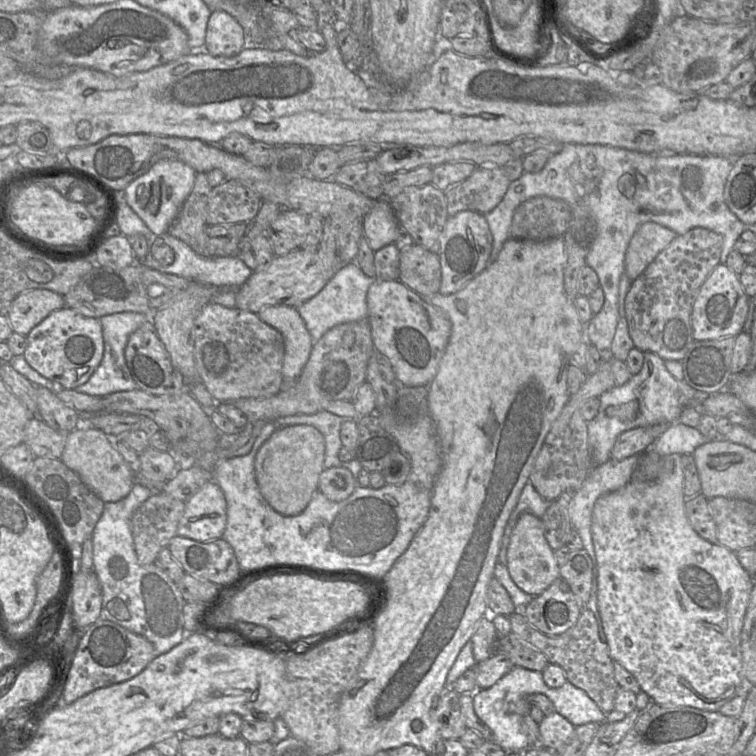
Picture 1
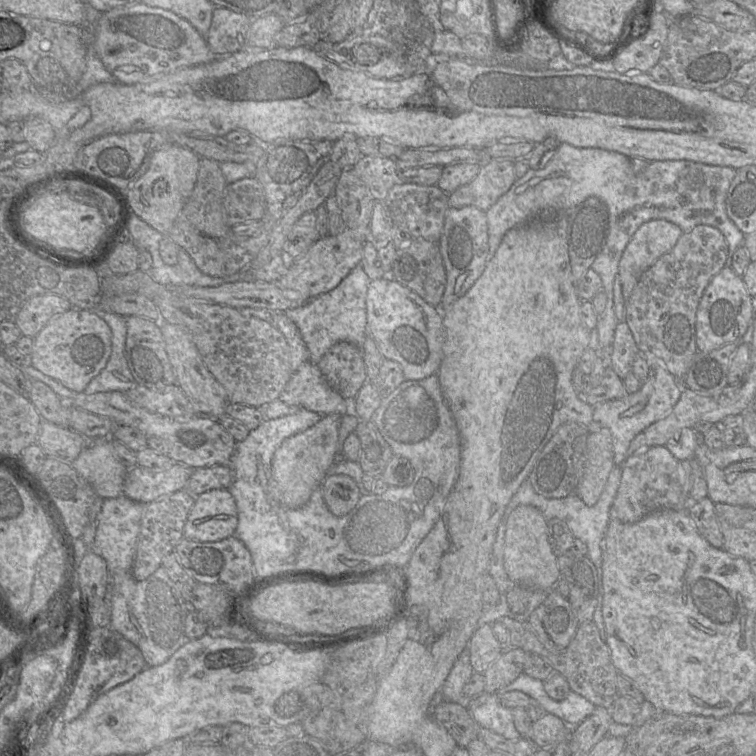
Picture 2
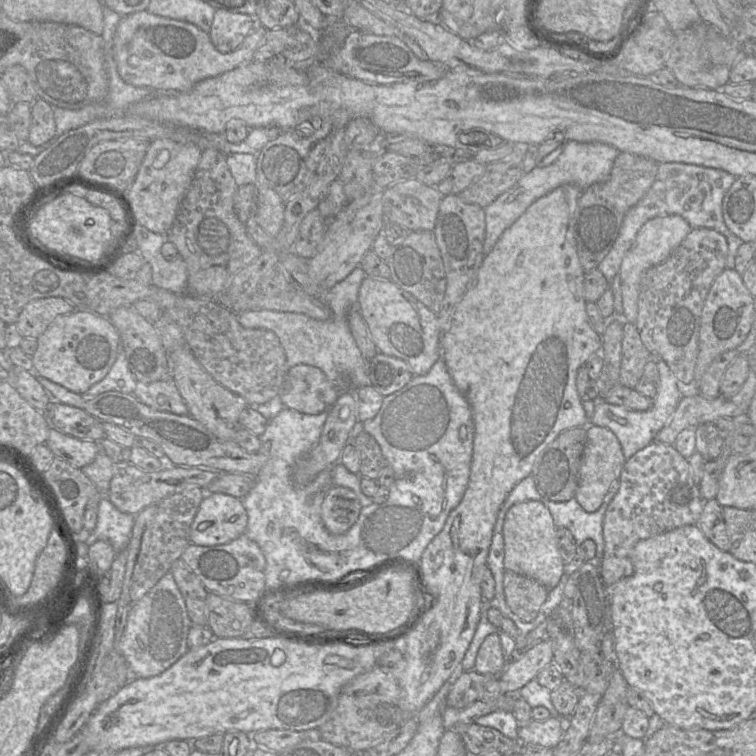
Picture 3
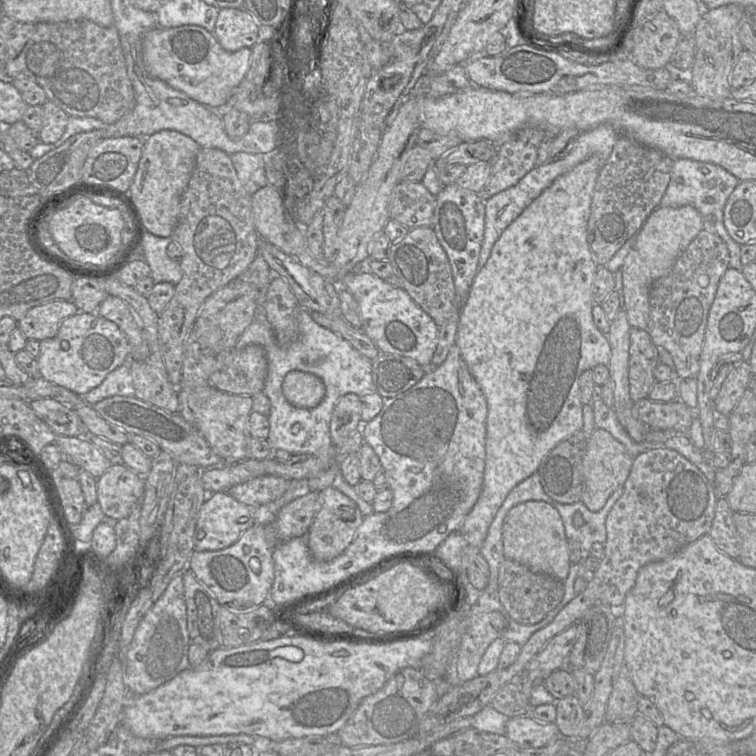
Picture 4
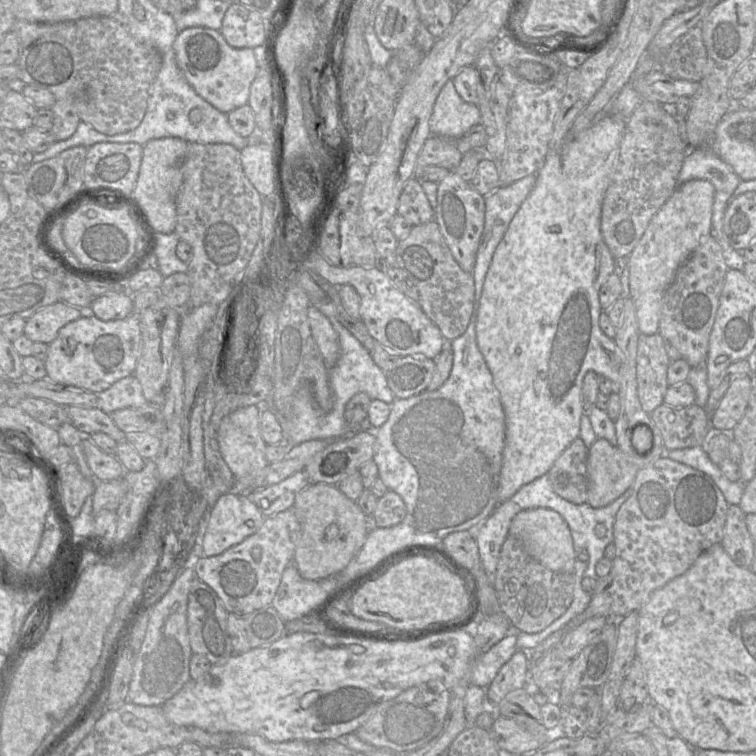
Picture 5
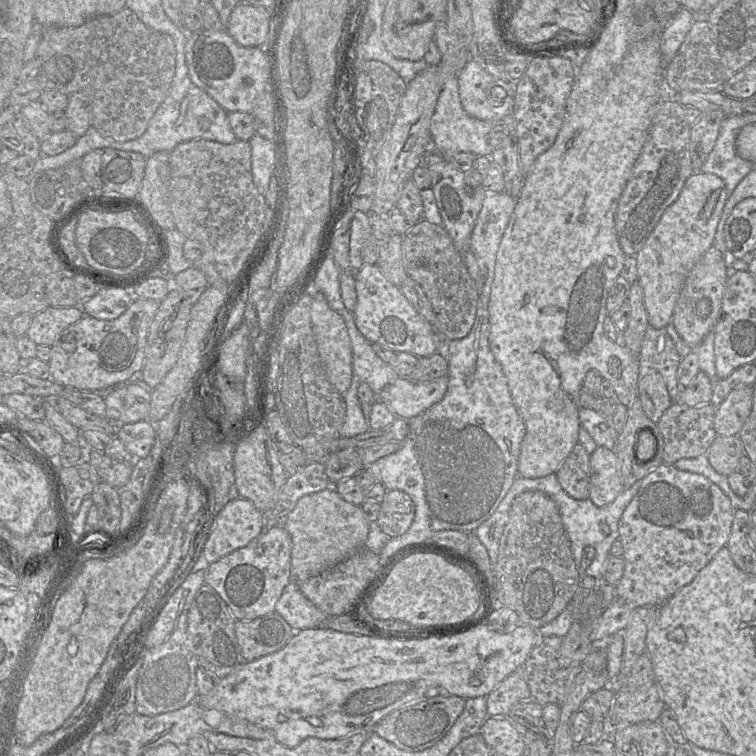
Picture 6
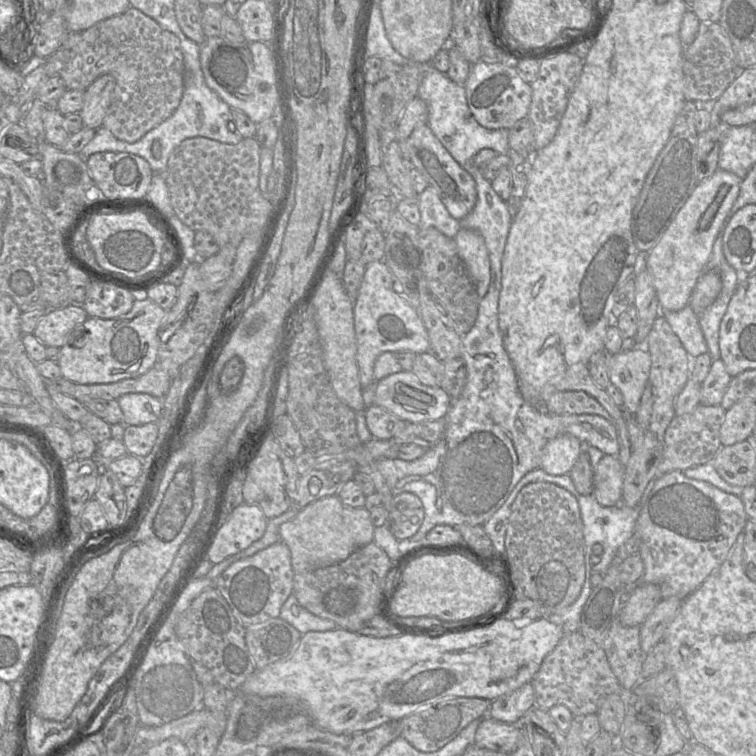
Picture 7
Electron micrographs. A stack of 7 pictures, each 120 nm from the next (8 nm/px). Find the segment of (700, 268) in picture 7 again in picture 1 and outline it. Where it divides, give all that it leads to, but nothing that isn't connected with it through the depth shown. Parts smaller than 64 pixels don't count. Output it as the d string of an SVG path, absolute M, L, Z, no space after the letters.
M654 222L642 224L633 235L625 255L625 273L636 280L676 238L677 234Z

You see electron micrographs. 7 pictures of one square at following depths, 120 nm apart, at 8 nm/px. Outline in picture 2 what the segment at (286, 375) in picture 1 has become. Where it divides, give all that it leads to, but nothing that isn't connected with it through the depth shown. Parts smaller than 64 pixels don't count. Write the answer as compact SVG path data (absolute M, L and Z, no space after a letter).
M274 311L272 323L285 337L289 348L289 365L291 372L295 372L305 361L309 352L297 325L289 319L283 311Z

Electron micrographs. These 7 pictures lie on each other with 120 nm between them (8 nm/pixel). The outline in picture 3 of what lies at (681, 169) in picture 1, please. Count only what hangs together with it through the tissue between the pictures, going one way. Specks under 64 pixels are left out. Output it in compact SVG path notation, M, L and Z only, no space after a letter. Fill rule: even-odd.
M567 141L562 153L553 164L547 167L536 166L529 173L525 173L513 187L484 208L486 223L483 243L484 255L490 253L502 233L539 198L562 185L575 185L584 191L593 184L607 180L619 153L616 148L600 142ZM675 162L659 163L653 185L646 195L625 214L617 239L597 269L611 284L615 275L620 272L622 260L633 246L641 227L650 219L669 215L680 215L688 222L691 229L709 228L725 236L728 242L726 268L734 269L738 248L744 242L726 226L722 204L727 191L736 179L736 176L720 169Z

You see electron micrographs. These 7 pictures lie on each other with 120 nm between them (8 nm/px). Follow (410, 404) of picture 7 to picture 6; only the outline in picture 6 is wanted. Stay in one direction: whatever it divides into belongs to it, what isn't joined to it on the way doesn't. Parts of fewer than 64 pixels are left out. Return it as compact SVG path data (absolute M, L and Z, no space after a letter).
M448 376L426 383L413 383L397 377L387 384L377 399L399 418L409 420L440 402L448 385Z

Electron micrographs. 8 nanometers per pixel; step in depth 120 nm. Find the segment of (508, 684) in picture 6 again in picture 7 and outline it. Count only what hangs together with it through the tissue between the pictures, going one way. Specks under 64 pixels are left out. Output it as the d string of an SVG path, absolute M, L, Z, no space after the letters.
M532 682L491 701L489 716L500 722L519 724L528 709L535 706L535 691Z

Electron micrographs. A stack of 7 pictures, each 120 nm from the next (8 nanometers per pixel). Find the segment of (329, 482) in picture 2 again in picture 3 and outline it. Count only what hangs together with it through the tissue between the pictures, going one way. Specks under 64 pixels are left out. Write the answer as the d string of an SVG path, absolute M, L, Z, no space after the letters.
M332 486L321 505L321 518L333 535L346 533L357 521L362 506L356 494L343 486Z

